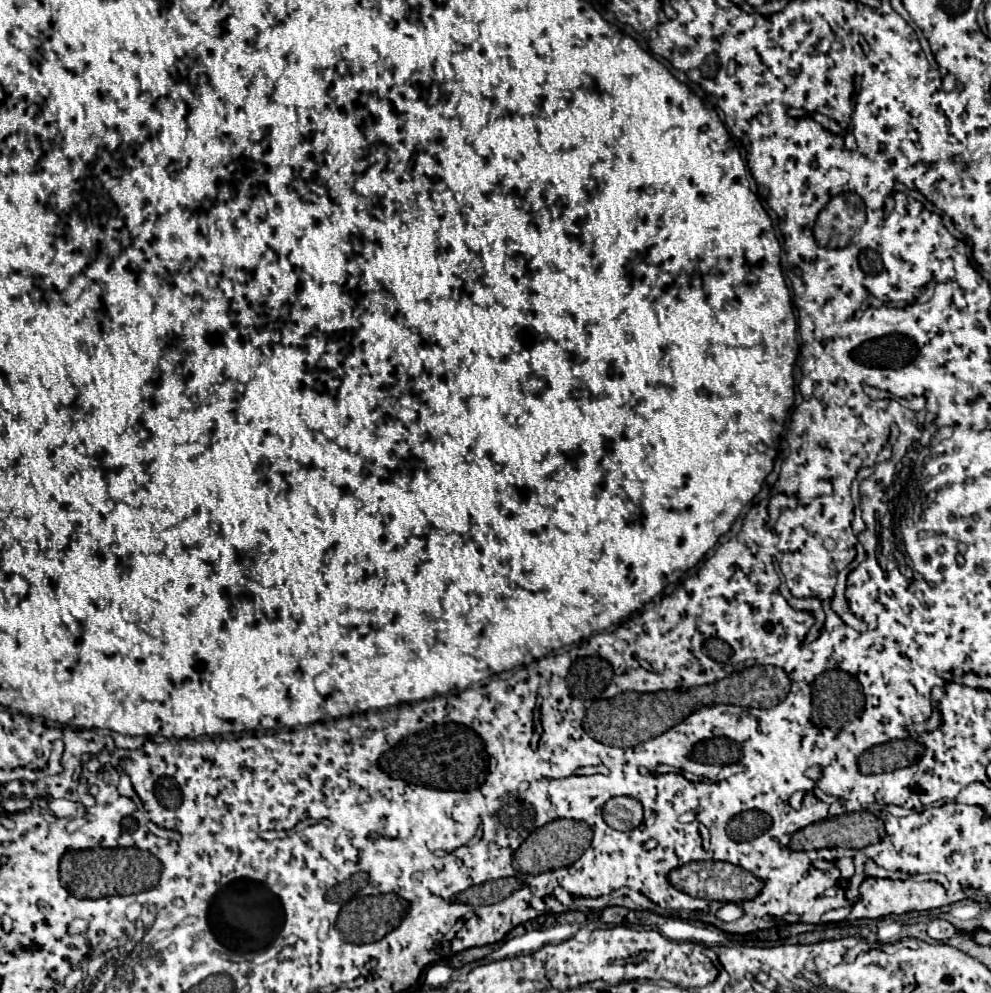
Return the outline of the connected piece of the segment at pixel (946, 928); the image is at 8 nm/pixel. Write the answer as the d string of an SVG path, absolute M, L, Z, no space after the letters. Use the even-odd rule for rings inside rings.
M931 920L929 926L927 926L927 934L929 934L933 940L945 942L945 940L953 938L953 936L957 934L957 930L955 930L953 924L949 924L947 920Z

